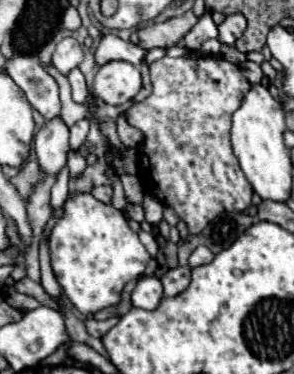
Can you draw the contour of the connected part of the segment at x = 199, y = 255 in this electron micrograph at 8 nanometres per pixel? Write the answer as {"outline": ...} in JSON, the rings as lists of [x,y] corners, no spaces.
{"outline":[[[198,246],[194,252],[192,252],[192,256],[190,256],[190,268],[194,268],[194,266],[202,266],[202,264],[208,264],[210,260],[214,258],[214,254],[206,248],[206,246]]]}

